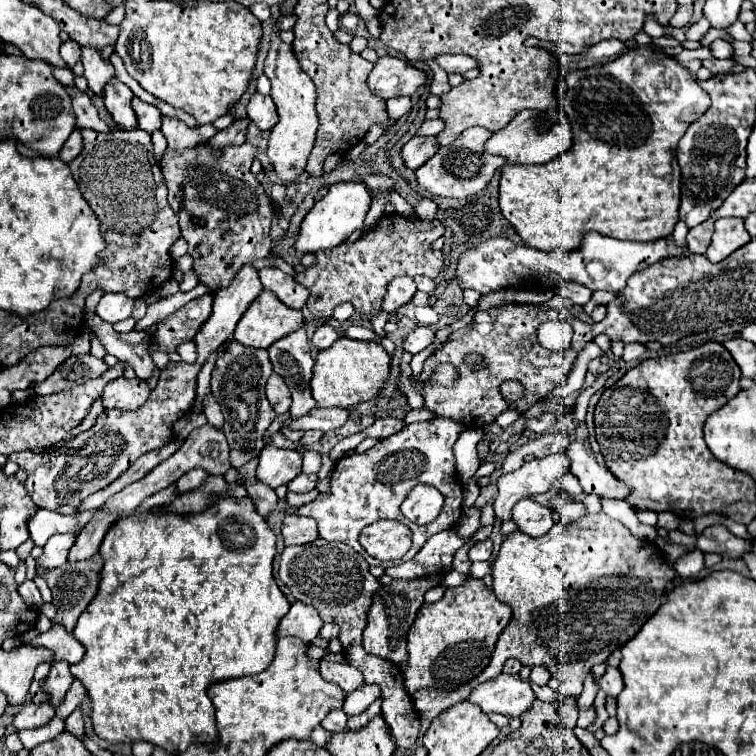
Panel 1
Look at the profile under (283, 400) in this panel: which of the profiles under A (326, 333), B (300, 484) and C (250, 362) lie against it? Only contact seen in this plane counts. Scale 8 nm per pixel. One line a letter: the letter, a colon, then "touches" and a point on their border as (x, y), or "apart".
A: apart
B: apart
C: touches (267, 398)

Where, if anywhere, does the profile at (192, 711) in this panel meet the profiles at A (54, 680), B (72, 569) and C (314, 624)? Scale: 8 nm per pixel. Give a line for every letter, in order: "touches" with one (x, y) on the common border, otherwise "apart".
A: touches (71, 672)
B: touches (97, 590)
C: touches (281, 620)

